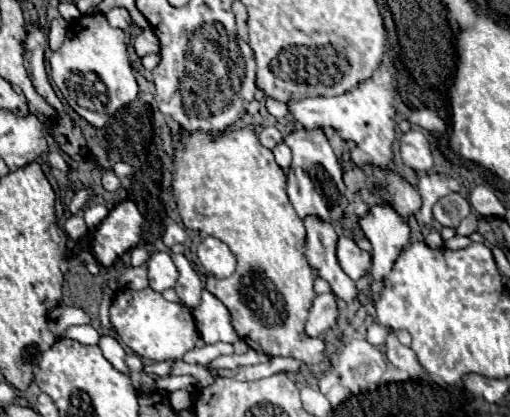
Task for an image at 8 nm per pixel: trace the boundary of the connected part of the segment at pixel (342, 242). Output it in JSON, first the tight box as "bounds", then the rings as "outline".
{"bounds":[337,236,371,280],"outline":[[[339,236],[339,240],[337,240],[337,260],[339,260],[343,272],[351,280],[359,280],[361,276],[365,276],[369,272],[371,254],[363,252],[351,238]]]}

